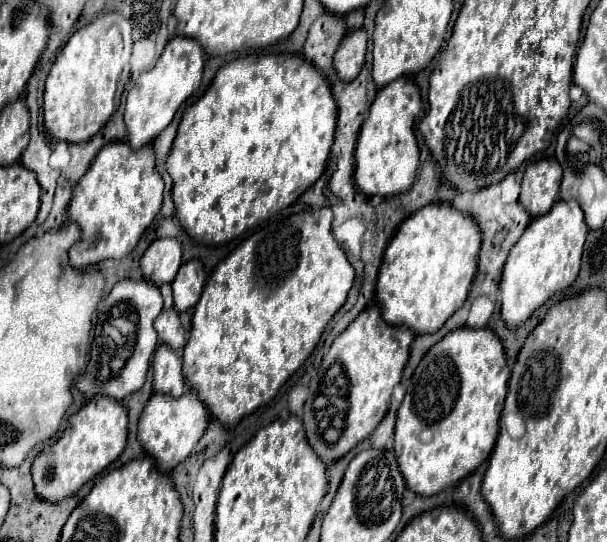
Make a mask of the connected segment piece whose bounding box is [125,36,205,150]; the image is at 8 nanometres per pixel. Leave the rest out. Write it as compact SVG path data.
M175 36L167 42L155 68L149 72L143 72L137 78L135 88L131 88L127 94L127 106L125 106L125 126L127 126L129 146L133 150L137 150L139 146L151 144L153 138L169 126L177 108L193 92L197 92L201 74L203 74L203 64L205 64L205 54L199 42L195 42L193 38Z

